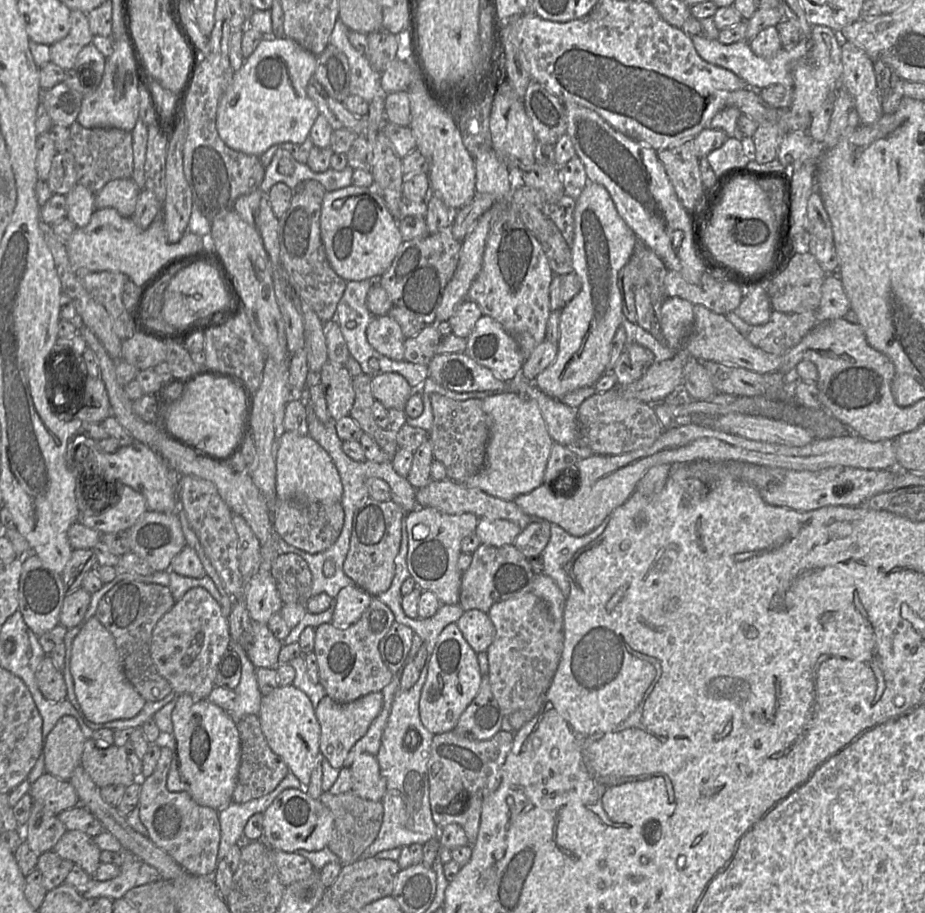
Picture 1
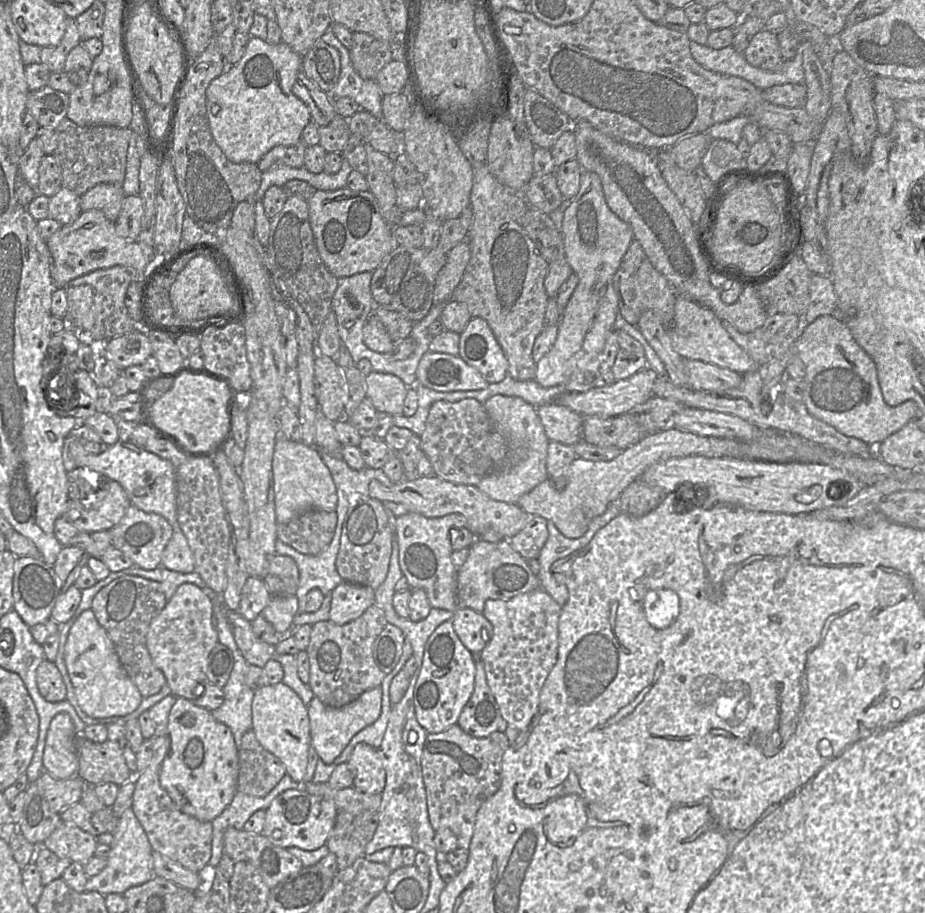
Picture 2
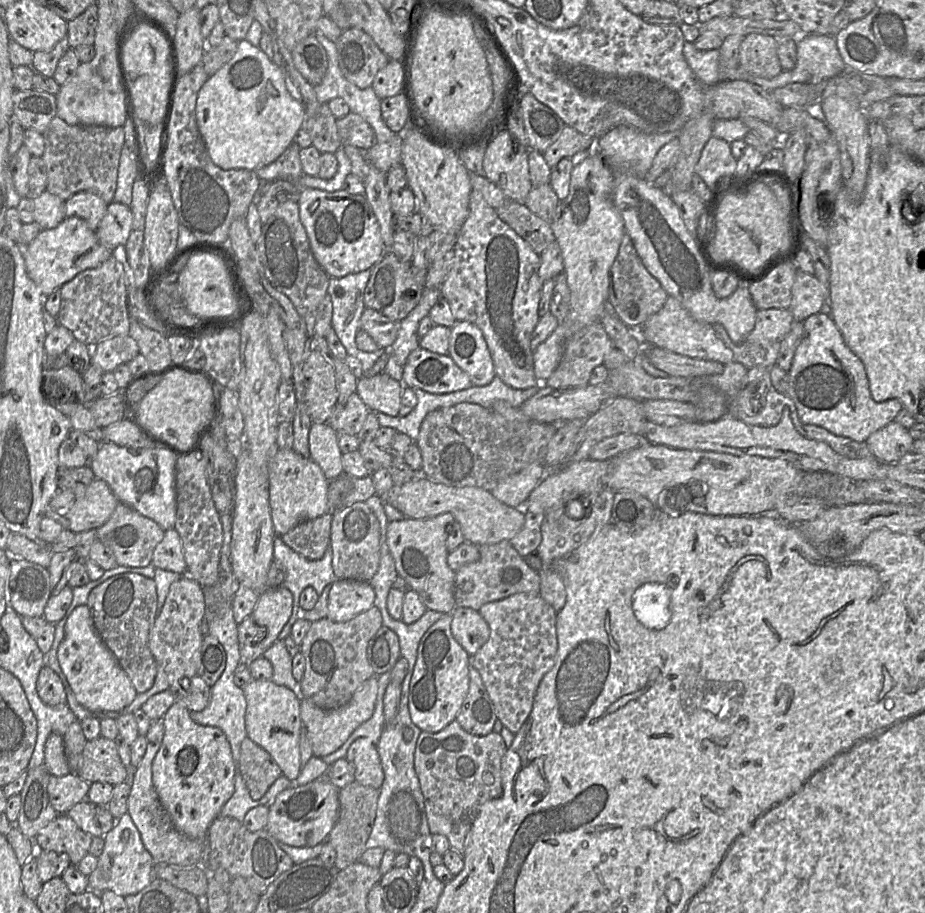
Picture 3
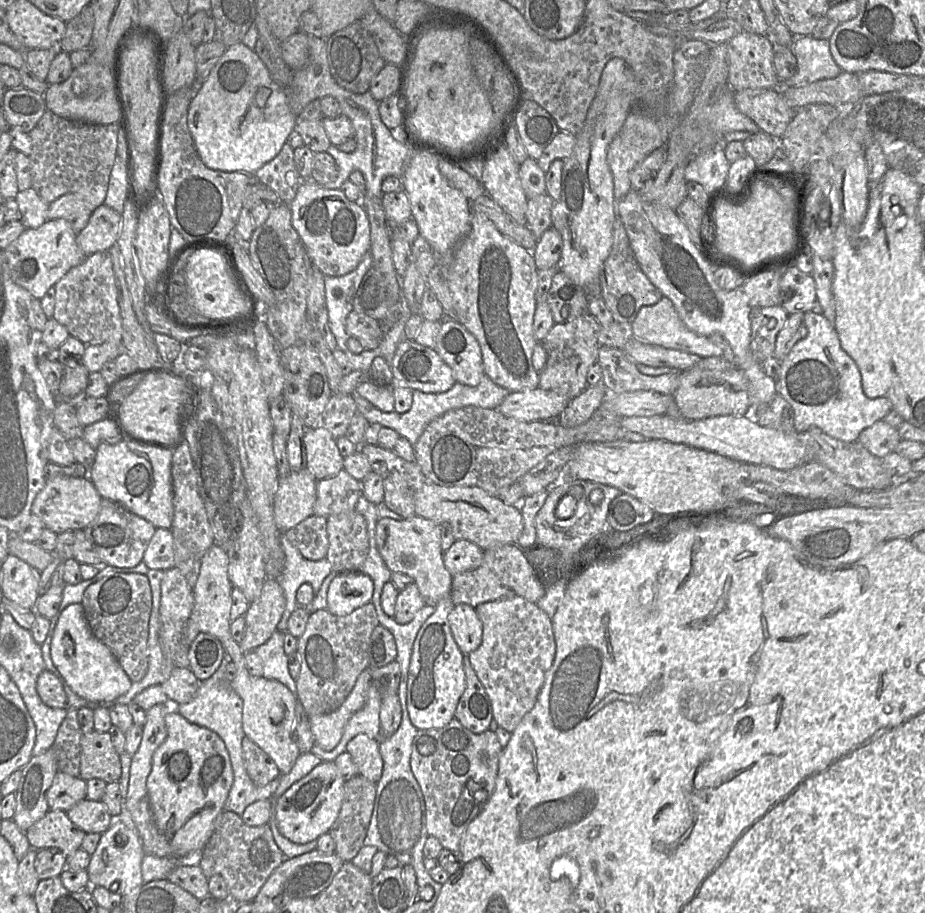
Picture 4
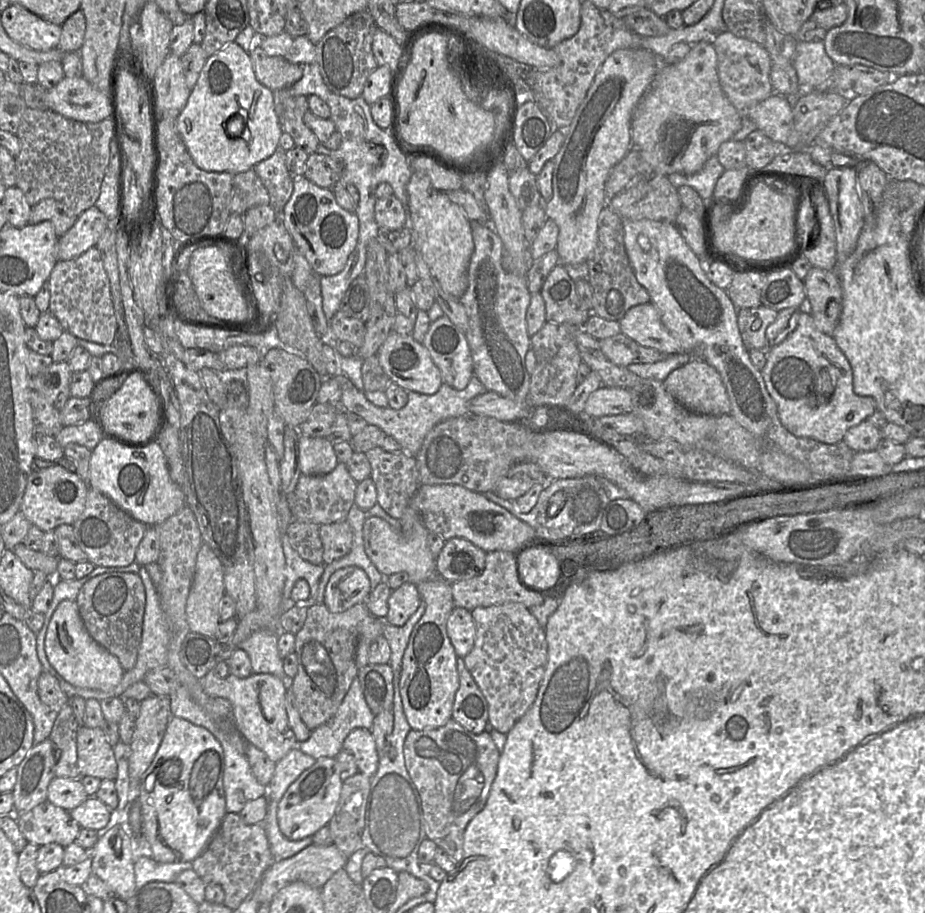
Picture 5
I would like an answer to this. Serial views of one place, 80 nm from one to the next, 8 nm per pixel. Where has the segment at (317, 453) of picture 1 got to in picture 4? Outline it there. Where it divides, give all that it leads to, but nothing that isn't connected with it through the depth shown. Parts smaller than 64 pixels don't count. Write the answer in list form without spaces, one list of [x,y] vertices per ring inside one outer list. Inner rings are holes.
[[[305,468],[279,478],[274,497],[274,518],[282,534],[314,515],[316,484],[317,479]]]

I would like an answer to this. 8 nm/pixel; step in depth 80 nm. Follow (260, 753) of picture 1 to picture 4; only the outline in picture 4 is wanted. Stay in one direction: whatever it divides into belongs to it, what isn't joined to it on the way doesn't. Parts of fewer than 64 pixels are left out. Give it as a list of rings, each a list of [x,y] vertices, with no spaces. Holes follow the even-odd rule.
[[[246,736],[242,752],[247,774],[255,785],[262,787],[280,777],[281,772],[272,758]]]

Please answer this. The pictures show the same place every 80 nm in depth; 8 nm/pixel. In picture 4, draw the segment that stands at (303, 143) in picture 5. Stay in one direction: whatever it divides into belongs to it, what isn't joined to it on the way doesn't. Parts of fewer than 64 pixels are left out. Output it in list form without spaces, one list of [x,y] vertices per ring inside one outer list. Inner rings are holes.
[[[319,100],[310,102],[296,115],[294,131],[314,153],[326,152],[332,145],[322,124],[324,118]]]

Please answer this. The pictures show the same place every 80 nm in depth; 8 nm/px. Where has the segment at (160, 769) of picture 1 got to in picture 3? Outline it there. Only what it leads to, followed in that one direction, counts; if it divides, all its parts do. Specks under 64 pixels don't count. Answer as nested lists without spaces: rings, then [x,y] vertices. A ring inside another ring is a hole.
[[[163,719],[151,720],[150,728],[145,737],[147,739],[147,747],[134,773],[127,801],[127,812],[136,825],[145,848],[153,857],[154,863],[167,863],[182,867],[202,865],[206,861],[206,839],[191,838],[175,827],[169,813],[161,804],[153,785],[152,762],[163,741]]]

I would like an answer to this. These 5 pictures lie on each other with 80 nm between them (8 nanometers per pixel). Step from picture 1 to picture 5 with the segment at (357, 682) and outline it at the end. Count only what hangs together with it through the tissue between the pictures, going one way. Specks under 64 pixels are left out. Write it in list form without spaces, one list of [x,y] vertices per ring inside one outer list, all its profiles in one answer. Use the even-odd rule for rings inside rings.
[[[321,603],[309,606],[304,625],[295,635],[298,672],[292,679],[292,690],[299,715],[310,731],[334,717],[357,677],[359,669],[355,653],[359,625],[369,615],[365,603],[359,603],[341,613],[333,613]]]

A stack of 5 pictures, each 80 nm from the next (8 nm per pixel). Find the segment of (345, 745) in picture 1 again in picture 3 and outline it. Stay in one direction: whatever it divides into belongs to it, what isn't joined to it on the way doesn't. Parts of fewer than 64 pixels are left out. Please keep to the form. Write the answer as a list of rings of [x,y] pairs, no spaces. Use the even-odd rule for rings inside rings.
[[[374,675],[361,684],[344,706],[336,710],[324,711],[311,700],[303,699],[300,715],[312,745],[313,755],[322,758],[337,751],[355,729],[371,718],[375,709],[377,693],[378,677]]]

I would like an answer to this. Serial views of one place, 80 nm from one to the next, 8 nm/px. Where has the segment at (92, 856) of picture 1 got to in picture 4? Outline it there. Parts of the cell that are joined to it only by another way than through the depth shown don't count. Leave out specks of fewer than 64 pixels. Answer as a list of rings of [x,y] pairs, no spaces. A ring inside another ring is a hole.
[[[49,810],[25,832],[31,848],[57,848],[66,856],[81,848],[85,832],[77,827],[61,810]]]

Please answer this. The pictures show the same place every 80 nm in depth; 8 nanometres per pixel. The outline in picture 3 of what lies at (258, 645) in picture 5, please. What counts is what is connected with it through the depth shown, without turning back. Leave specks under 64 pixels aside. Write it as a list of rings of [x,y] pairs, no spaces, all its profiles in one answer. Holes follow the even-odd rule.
[[[276,640],[262,656],[272,664],[273,676],[271,681],[292,690],[300,701],[305,699],[300,682],[295,680],[292,675],[293,656],[288,653],[284,640]]]

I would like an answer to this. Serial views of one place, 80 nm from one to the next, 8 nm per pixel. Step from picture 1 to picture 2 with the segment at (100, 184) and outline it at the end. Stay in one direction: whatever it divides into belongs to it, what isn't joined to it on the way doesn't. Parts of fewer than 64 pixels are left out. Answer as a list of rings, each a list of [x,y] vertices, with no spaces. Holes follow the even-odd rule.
[[[65,118],[55,128],[58,146],[54,155],[62,168],[62,188],[78,196],[96,185],[107,183],[121,187],[126,173],[126,158],[132,131],[111,126],[78,126]]]

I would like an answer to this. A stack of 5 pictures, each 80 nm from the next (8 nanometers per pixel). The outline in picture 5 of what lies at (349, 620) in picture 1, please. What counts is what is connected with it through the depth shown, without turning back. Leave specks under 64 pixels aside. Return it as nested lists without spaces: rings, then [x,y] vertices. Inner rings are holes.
[[[347,566],[331,575],[323,604],[333,613],[341,613],[365,602],[370,592],[371,583],[365,571]]]

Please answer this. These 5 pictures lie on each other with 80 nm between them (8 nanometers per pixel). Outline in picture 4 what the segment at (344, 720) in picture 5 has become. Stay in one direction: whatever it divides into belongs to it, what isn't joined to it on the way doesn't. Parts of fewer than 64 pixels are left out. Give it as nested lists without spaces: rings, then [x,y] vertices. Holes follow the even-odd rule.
[[[368,686],[368,694],[364,706],[358,710],[347,722],[342,743],[347,744],[358,734],[365,734],[372,739],[380,737],[380,707],[382,699],[375,687]]]

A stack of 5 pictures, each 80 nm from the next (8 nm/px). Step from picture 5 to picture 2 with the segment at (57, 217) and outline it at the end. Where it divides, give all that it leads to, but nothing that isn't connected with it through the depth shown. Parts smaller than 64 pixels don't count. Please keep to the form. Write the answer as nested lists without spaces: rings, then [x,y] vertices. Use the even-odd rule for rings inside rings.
[[[103,183],[96,185],[80,196],[79,203],[82,211],[100,210],[110,221],[116,221],[121,211],[125,197],[122,186],[116,187]]]

